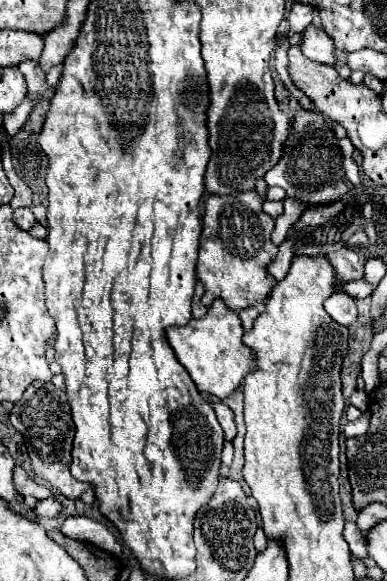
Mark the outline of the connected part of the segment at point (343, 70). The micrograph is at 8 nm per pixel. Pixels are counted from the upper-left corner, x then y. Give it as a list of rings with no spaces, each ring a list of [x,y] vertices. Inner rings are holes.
[[[336,50],[337,62],[336,65],[333,66],[337,70],[340,77],[346,80],[351,75],[351,70],[347,65],[347,55],[347,51]]]

